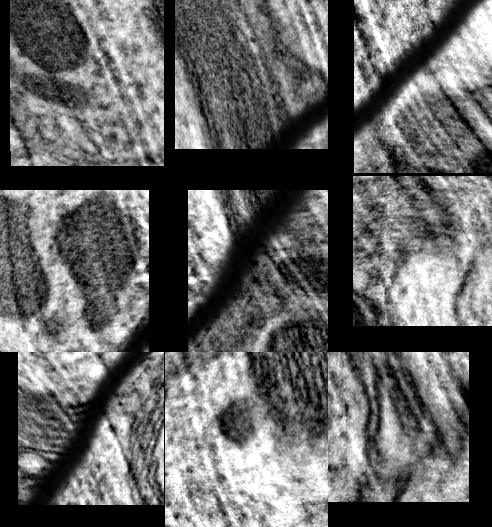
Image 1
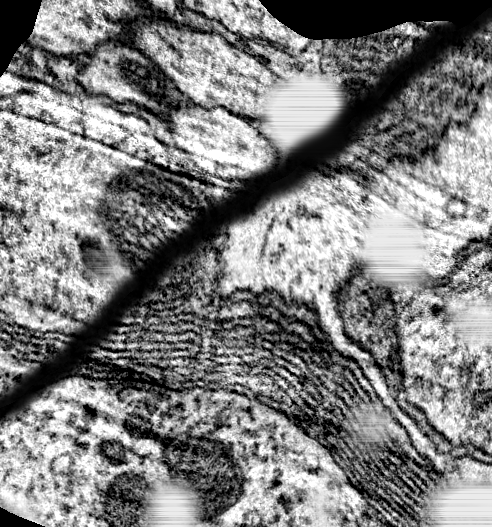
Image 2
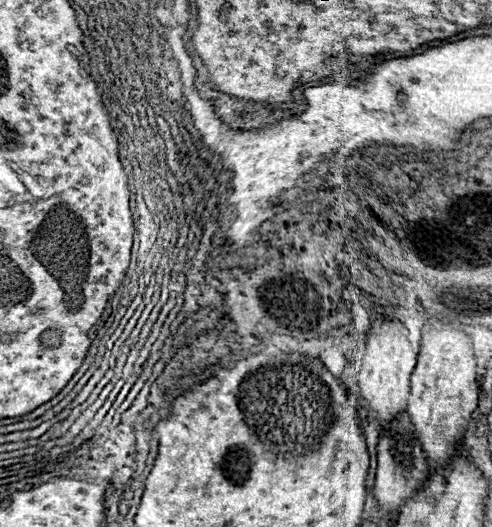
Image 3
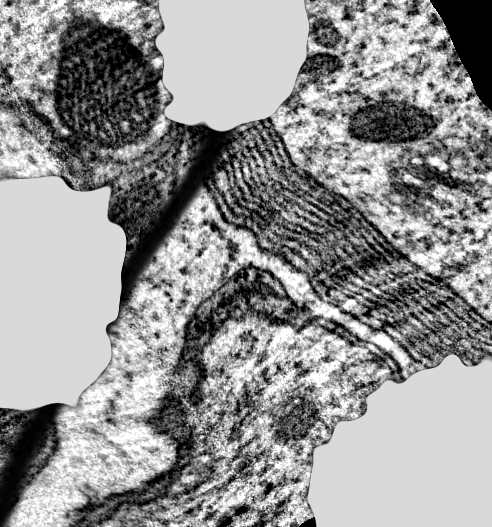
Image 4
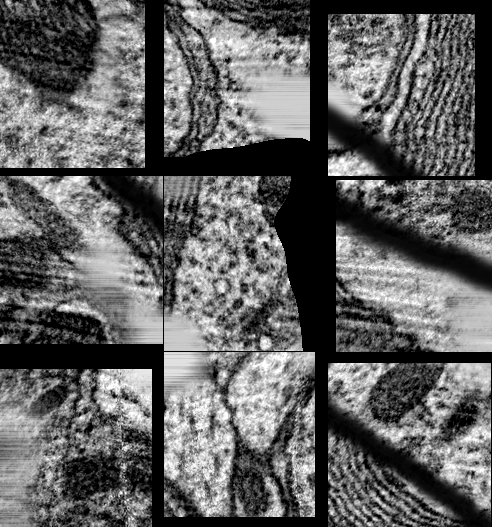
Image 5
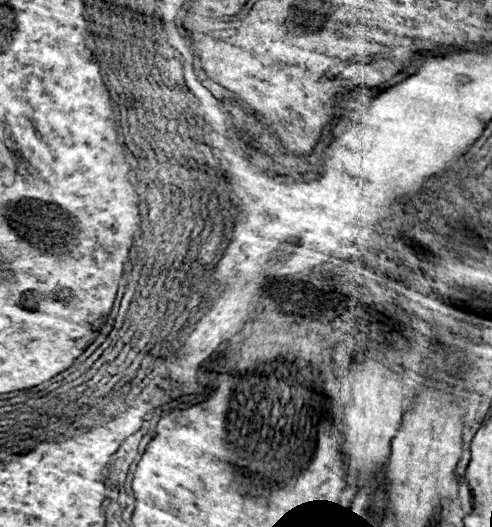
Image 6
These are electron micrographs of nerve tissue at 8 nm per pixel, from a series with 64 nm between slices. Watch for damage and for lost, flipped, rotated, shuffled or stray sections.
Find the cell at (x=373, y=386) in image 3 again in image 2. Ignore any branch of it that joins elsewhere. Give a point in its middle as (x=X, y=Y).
(x=227, y=146)

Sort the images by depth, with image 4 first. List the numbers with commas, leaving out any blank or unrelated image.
4, 5, 6, 2, 1, 3

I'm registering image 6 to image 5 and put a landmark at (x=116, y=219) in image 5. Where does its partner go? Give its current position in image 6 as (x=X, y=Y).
(x=208, y=288)

